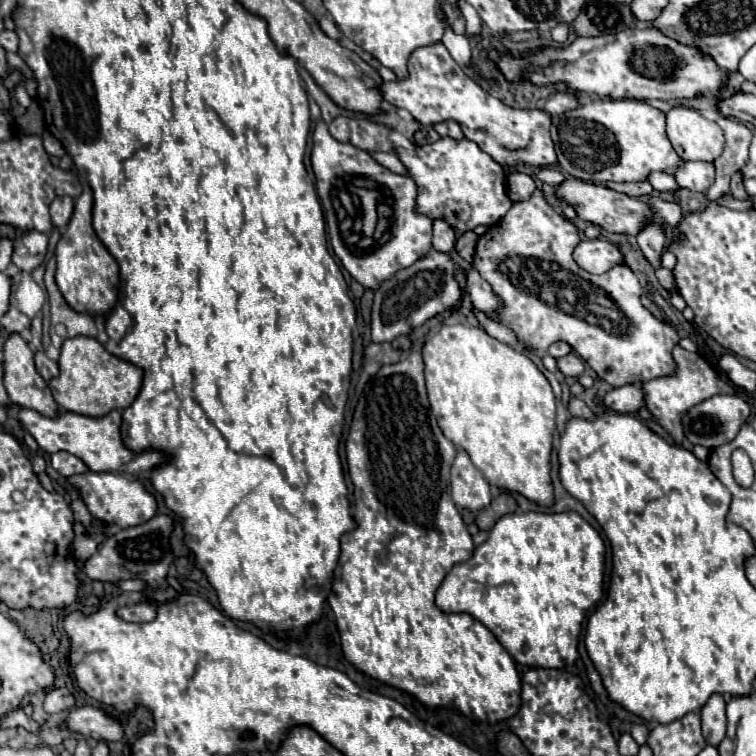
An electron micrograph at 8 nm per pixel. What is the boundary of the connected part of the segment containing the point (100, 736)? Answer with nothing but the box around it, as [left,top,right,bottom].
[63,705,123,741]

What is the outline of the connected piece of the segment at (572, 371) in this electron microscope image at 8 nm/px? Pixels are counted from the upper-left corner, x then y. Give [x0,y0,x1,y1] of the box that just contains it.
[557,353,585,377]

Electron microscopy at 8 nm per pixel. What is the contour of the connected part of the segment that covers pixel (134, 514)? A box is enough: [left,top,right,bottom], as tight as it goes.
[67,471,157,529]

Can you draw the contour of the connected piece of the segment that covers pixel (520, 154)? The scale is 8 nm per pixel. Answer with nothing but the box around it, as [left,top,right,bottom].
[383,43,557,165]

